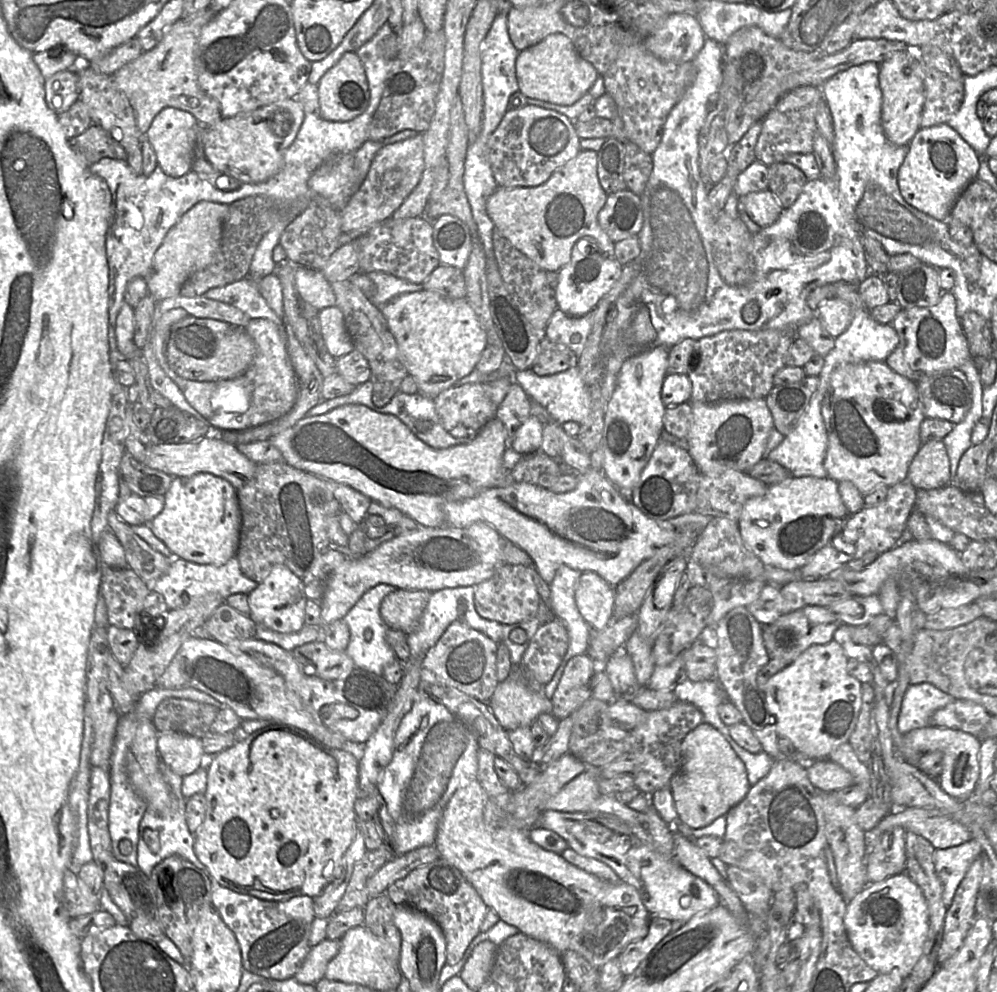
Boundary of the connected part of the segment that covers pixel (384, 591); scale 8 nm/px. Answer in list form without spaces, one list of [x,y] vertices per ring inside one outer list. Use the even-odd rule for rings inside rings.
[[[378,584],[369,589],[343,617],[349,627],[350,637],[346,654],[353,660],[355,668],[360,668],[382,676],[386,665],[397,658],[392,647],[386,641],[388,627],[380,616],[383,599],[397,588],[388,584]]]

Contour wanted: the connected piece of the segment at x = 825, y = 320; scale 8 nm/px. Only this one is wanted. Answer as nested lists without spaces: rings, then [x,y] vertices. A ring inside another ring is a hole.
[[[839,298],[825,299],[816,310],[825,329],[834,337],[838,337],[849,326],[854,308]]]

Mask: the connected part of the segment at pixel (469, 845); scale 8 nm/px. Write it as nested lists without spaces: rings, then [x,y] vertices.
[[[476,778],[459,787],[450,798],[443,810],[434,841],[434,846],[439,853],[439,859],[444,859],[457,868],[466,878],[466,880],[474,887],[488,909],[494,910],[500,917],[500,920],[518,928],[519,932],[522,932],[531,938],[547,943],[560,955],[567,950],[575,951],[584,957],[591,965],[598,969],[600,969],[608,961],[617,958],[617,956],[629,943],[645,937],[645,935],[648,933],[649,922],[652,916],[643,905],[642,899],[635,887],[623,881],[618,883],[610,883],[602,880],[597,876],[589,874],[584,870],[570,864],[561,855],[544,850],[530,840],[529,831],[524,831],[511,826],[507,821],[508,817],[512,816],[499,808],[493,801],[489,799]]]

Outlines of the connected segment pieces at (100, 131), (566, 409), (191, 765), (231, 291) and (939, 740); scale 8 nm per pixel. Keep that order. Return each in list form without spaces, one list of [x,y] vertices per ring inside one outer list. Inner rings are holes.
[[[98,125],[89,126],[69,140],[71,148],[90,167],[102,158],[126,160],[128,153],[112,135]]]
[[[504,358],[497,370],[489,374],[483,374],[477,369],[474,369],[470,374],[456,381],[453,386],[457,387],[469,383],[489,383],[503,377],[513,377],[513,380],[523,388],[529,398],[541,404],[558,424],[575,421],[581,425],[582,421],[591,411],[592,398],[588,387],[581,378],[577,366],[553,375],[539,376],[531,369],[516,370],[509,359]]]
[[[163,732],[158,734],[157,745],[160,758],[181,777],[194,773],[208,760],[202,740],[198,737]]]
[[[250,275],[225,286],[211,288],[203,296],[230,304],[251,319],[265,318],[276,324],[283,324],[282,318],[272,310],[261,295],[258,280],[251,278]]]
[[[927,726],[911,730],[902,735],[896,753],[905,762],[915,764],[918,758],[928,752],[941,752],[943,767],[936,779],[941,789],[956,800],[970,796],[979,778],[979,750],[981,741],[978,737],[960,730]]]

